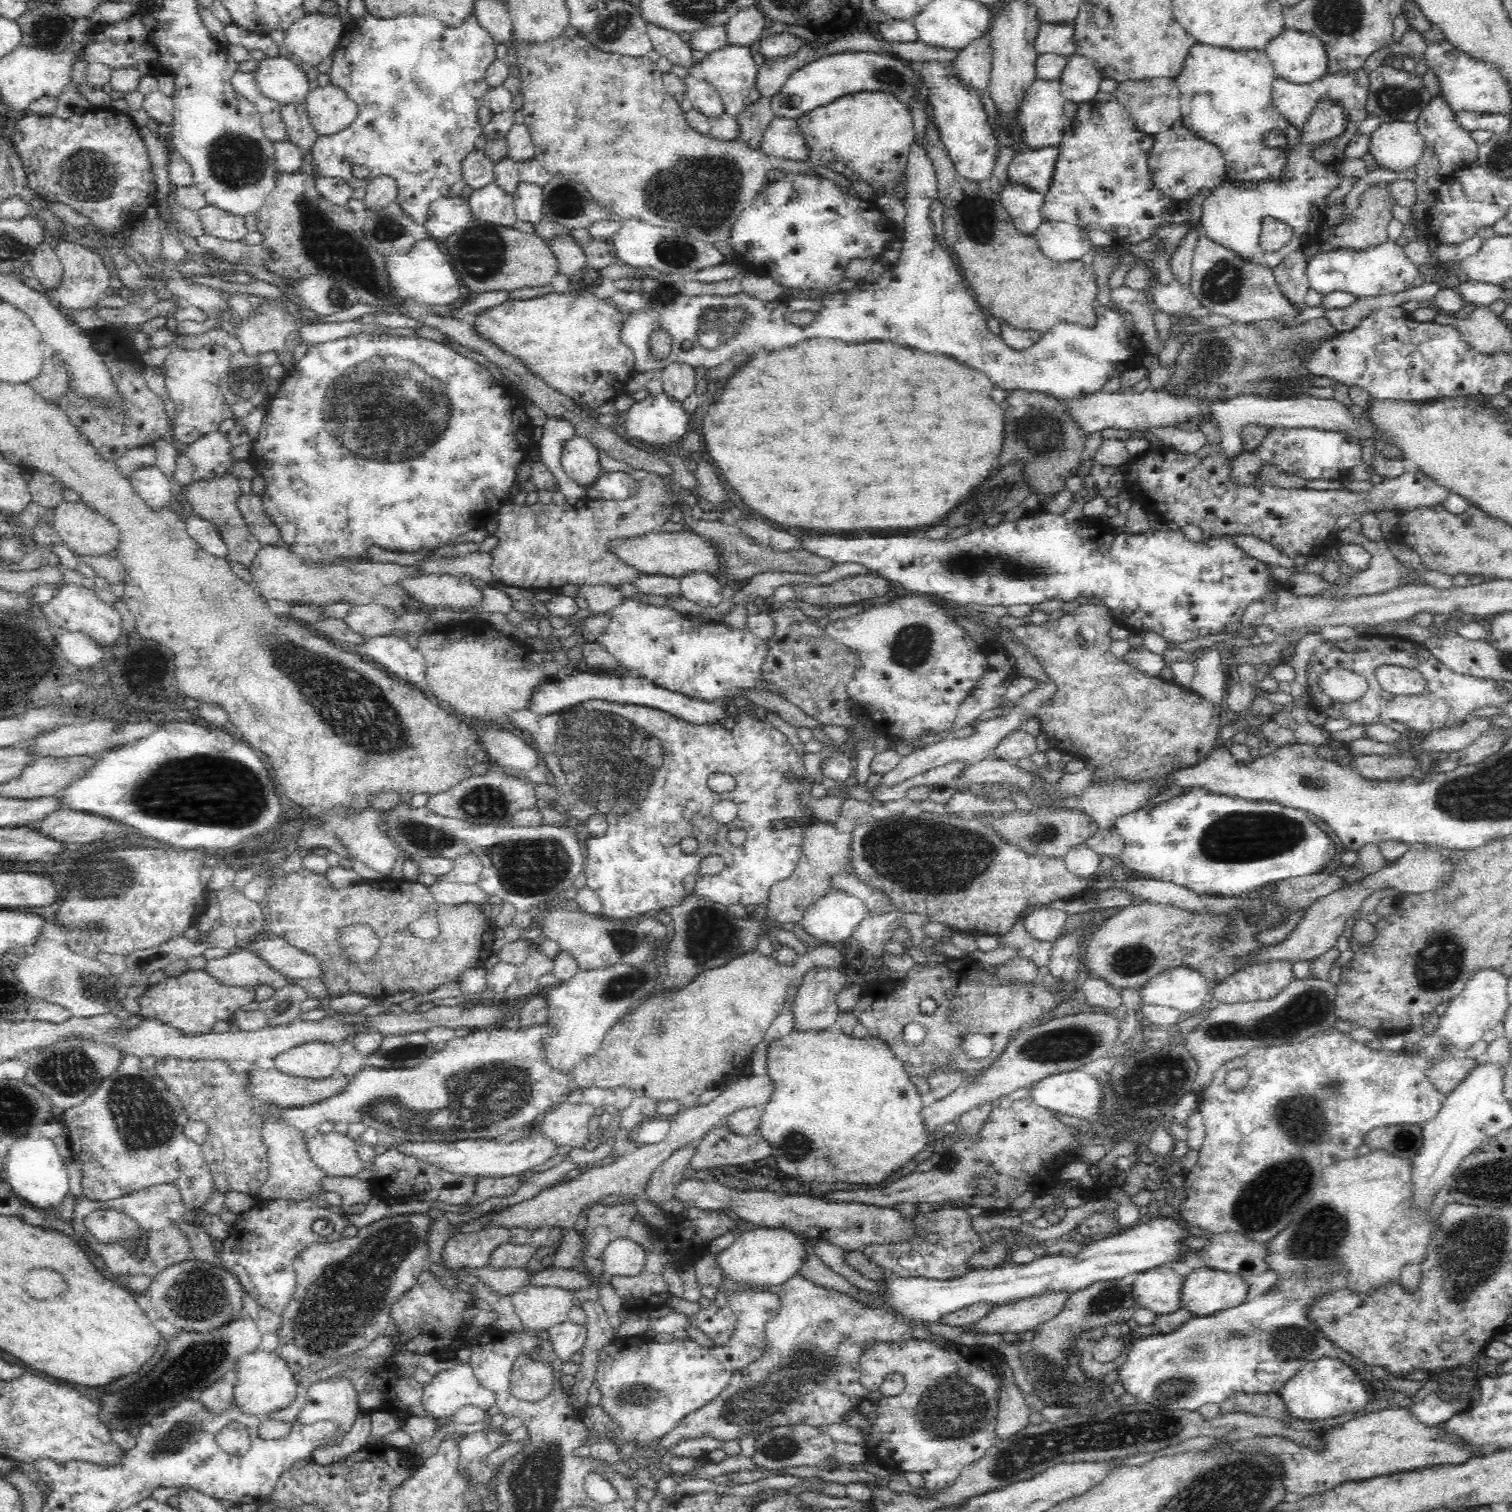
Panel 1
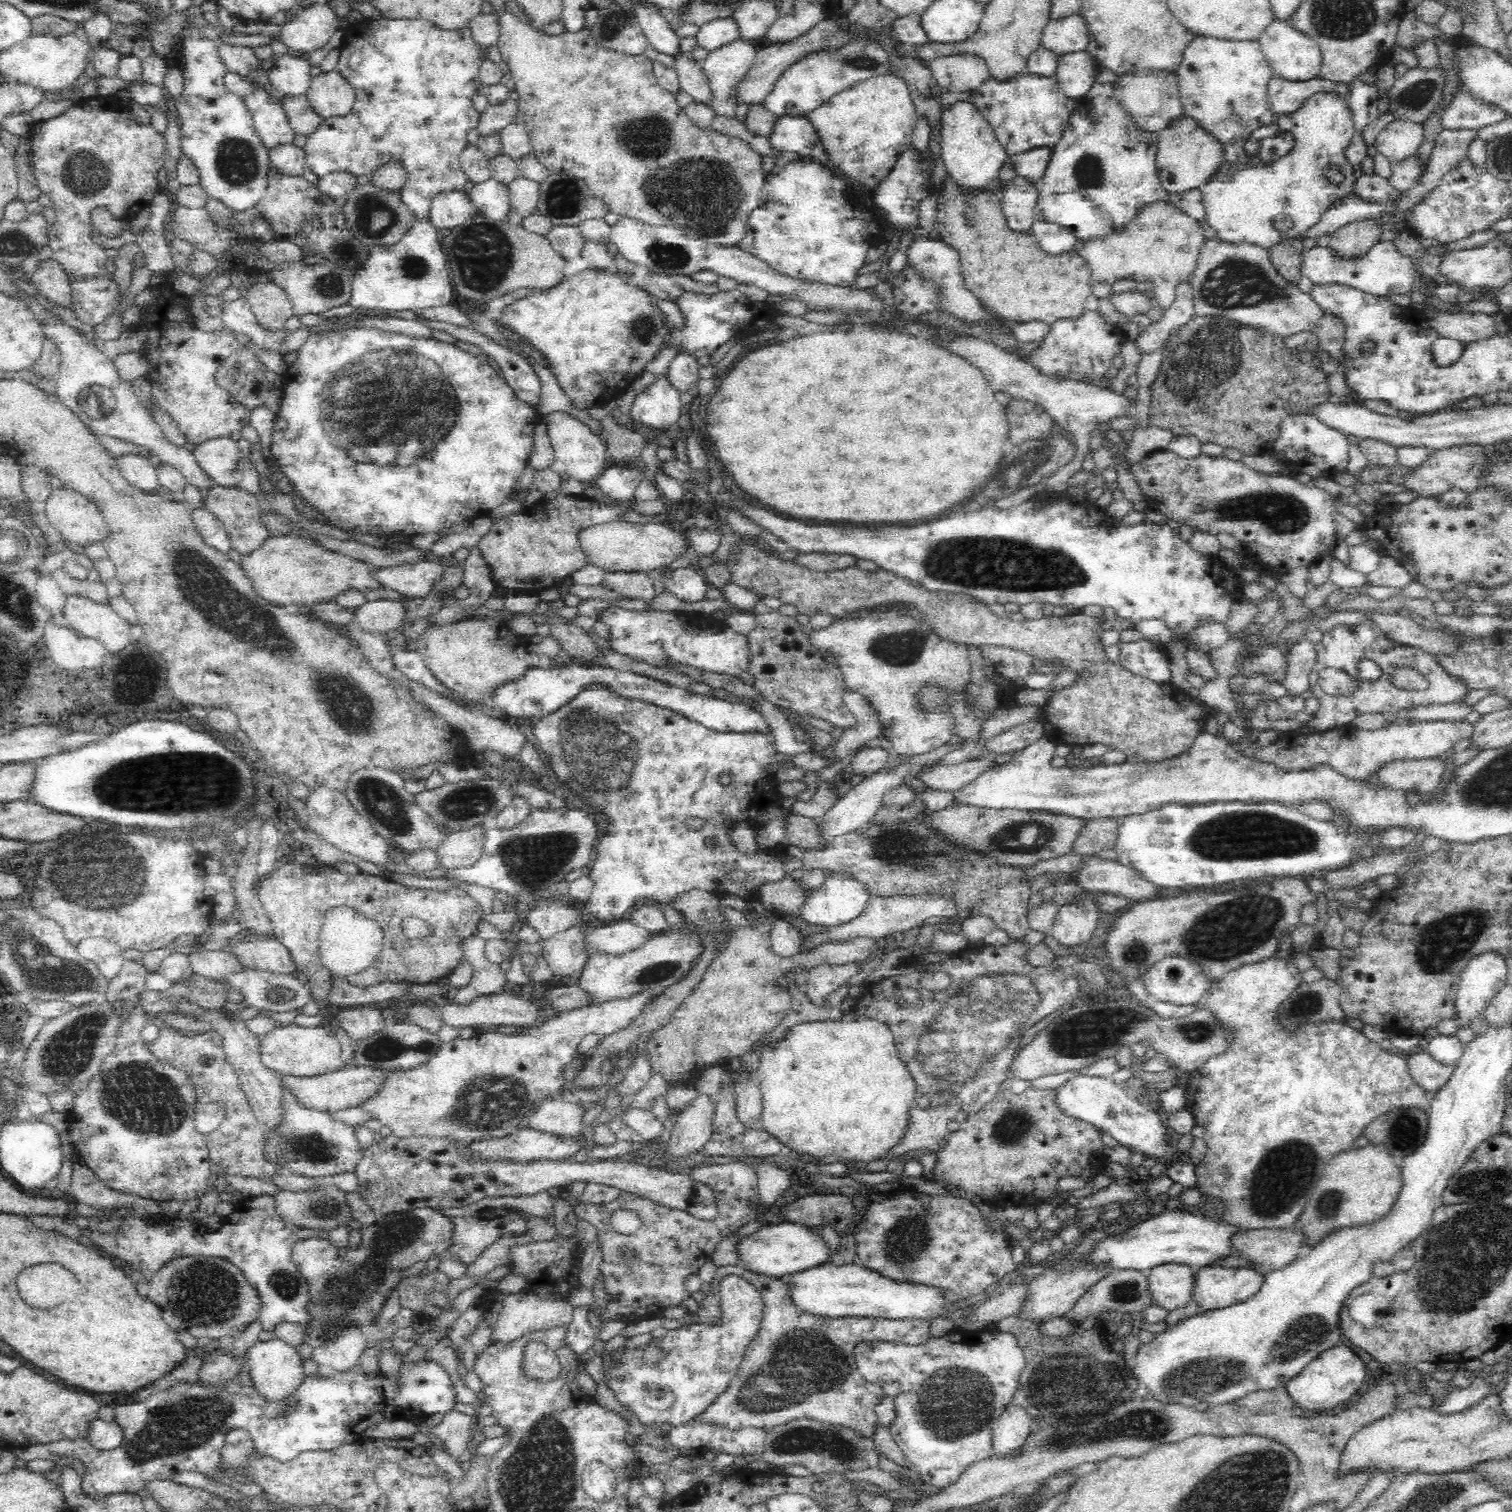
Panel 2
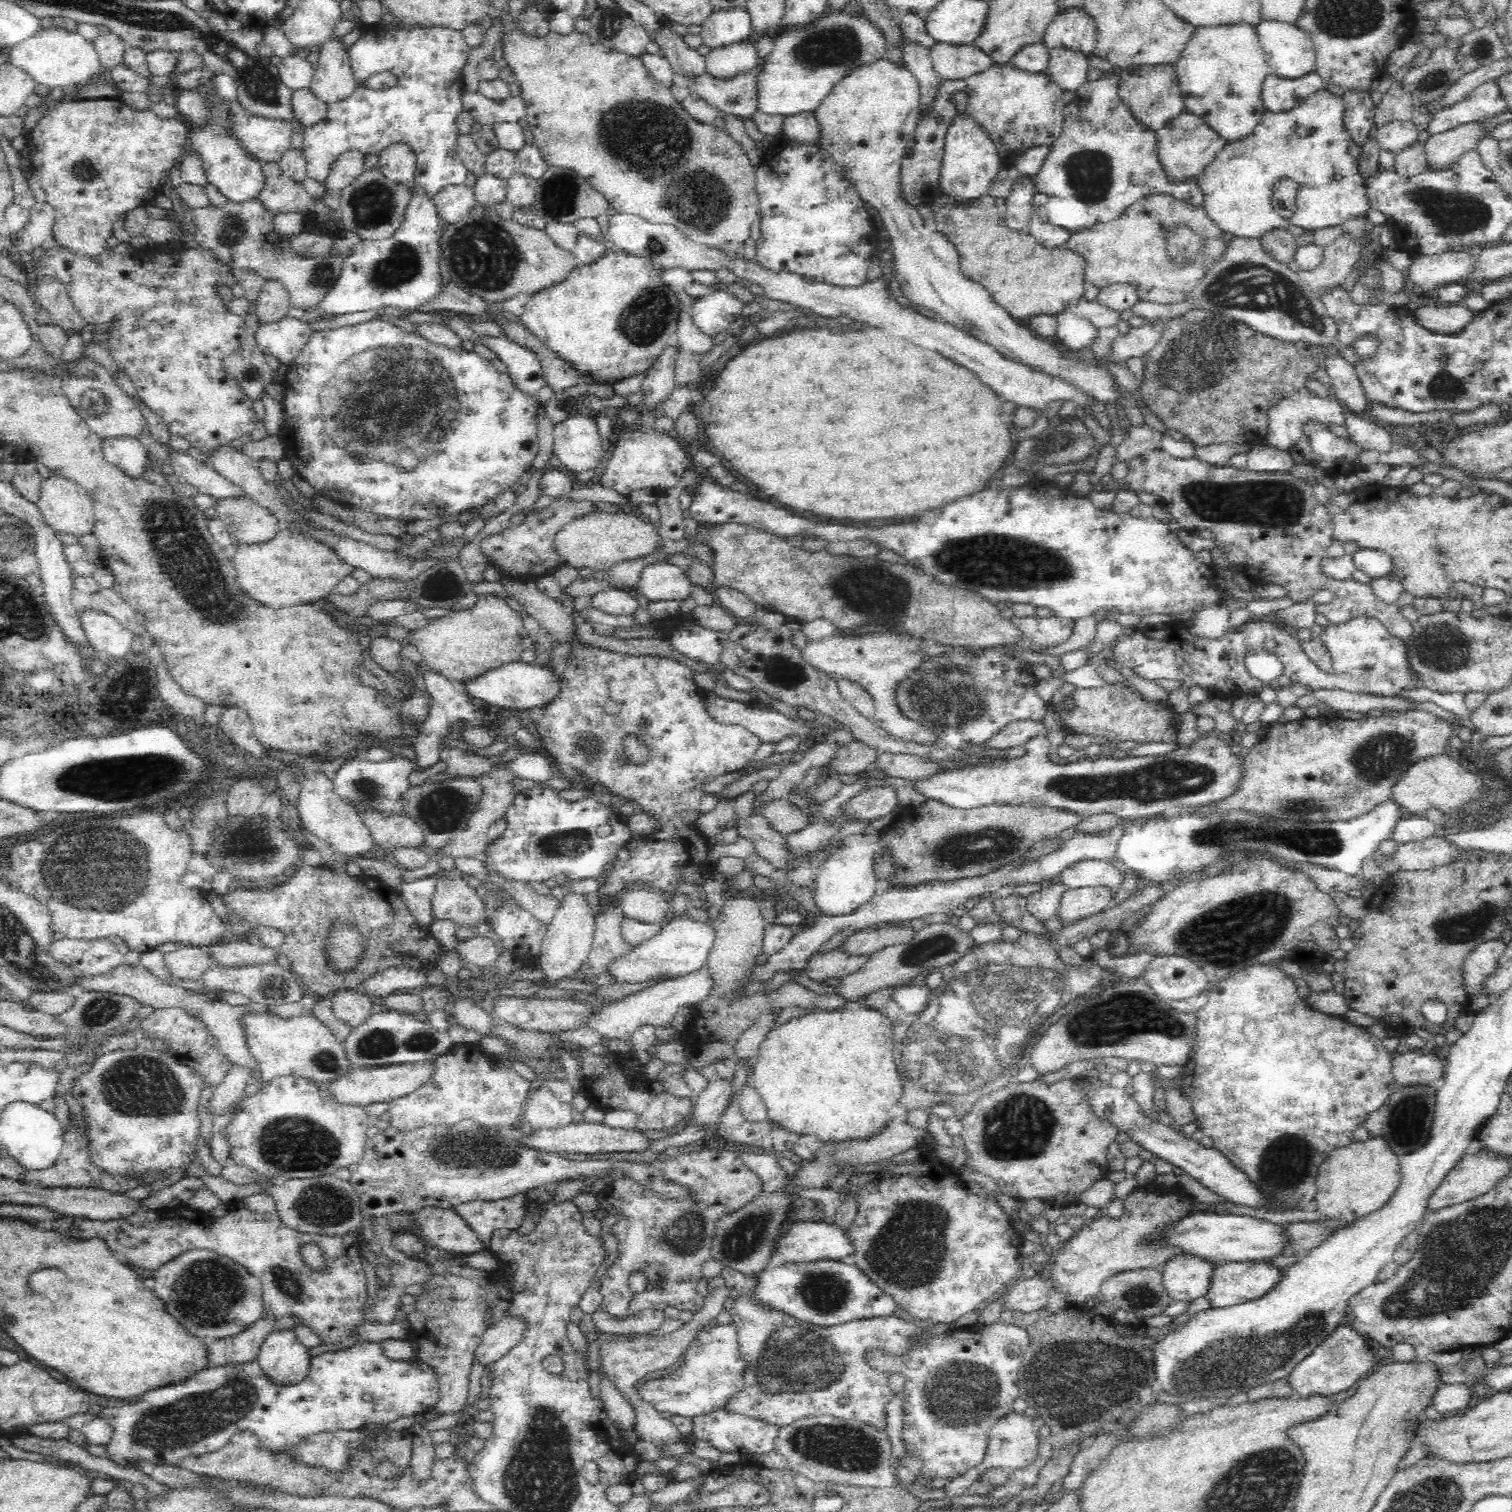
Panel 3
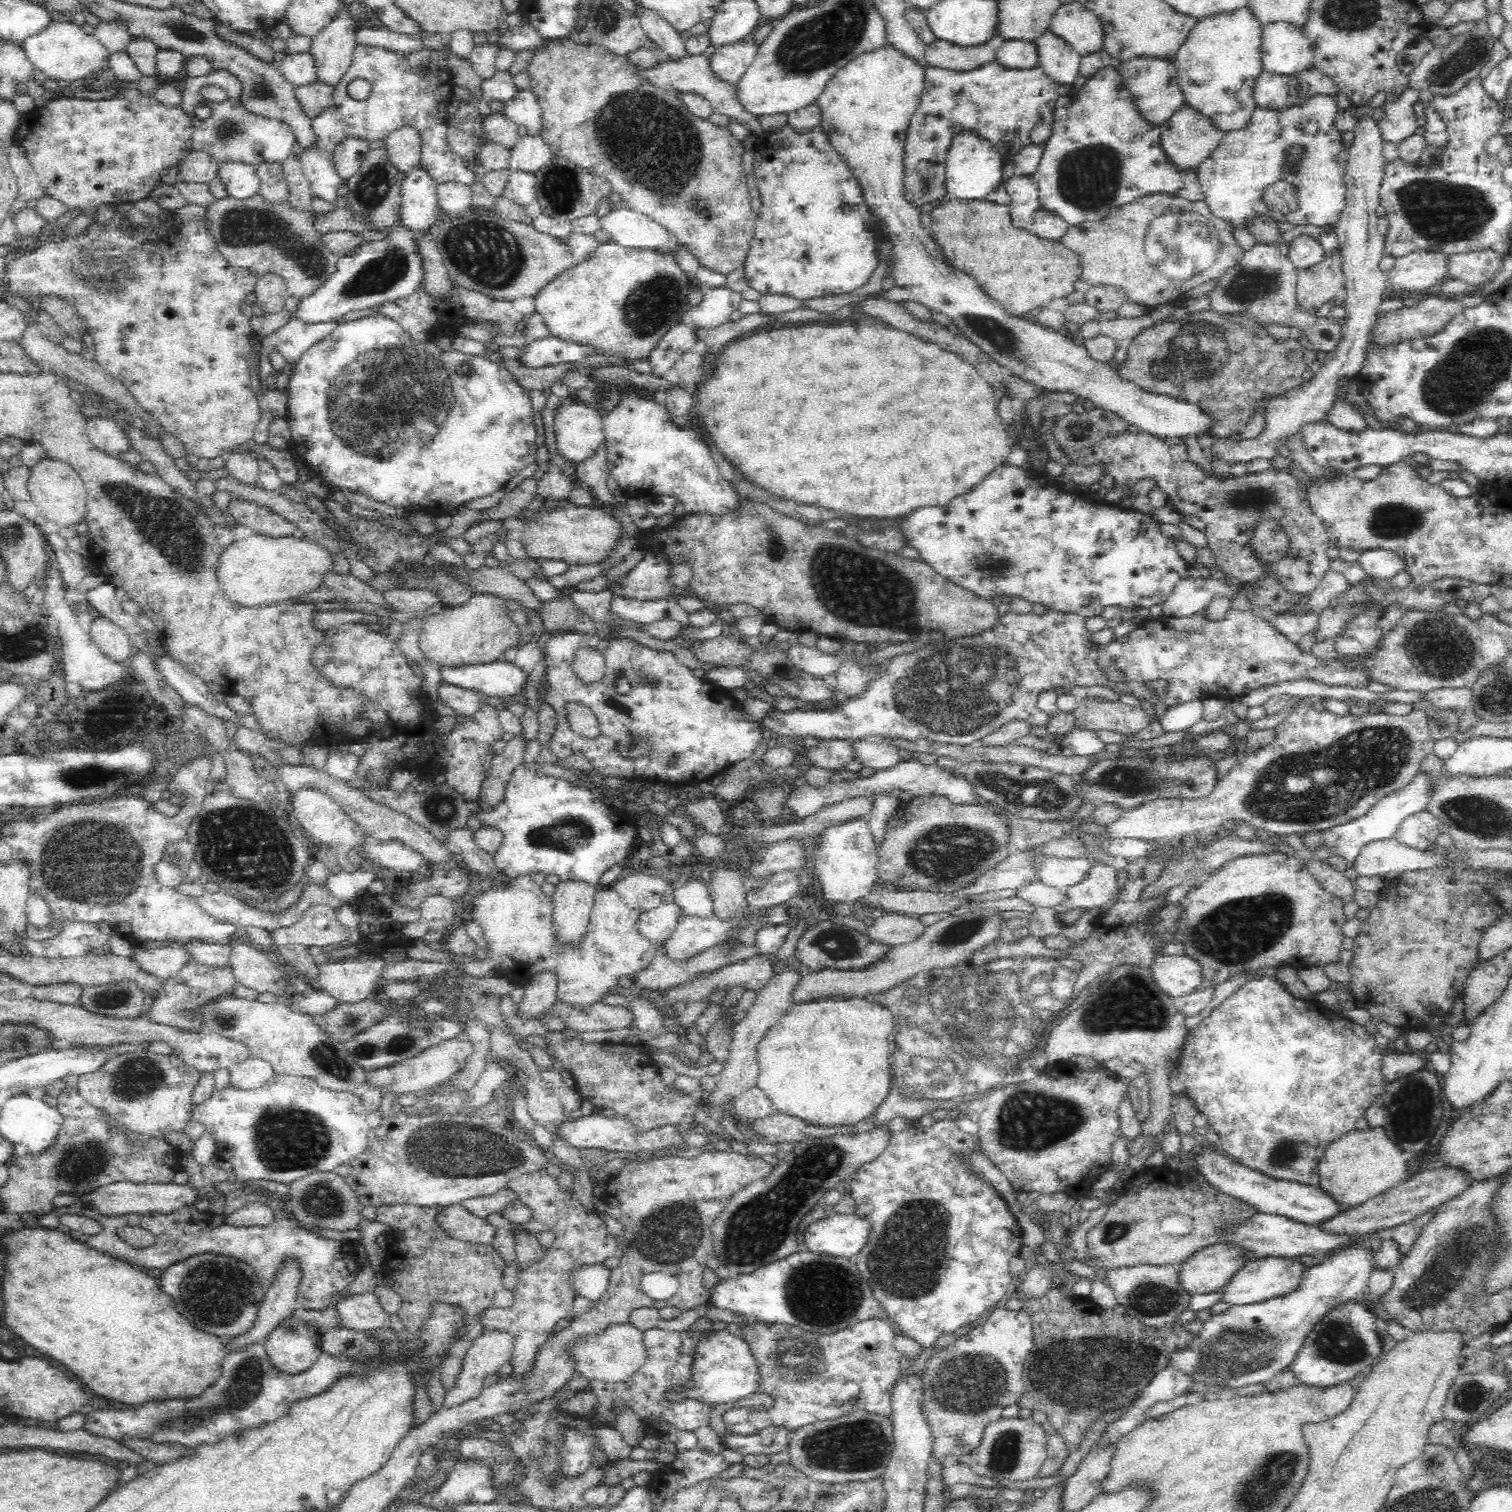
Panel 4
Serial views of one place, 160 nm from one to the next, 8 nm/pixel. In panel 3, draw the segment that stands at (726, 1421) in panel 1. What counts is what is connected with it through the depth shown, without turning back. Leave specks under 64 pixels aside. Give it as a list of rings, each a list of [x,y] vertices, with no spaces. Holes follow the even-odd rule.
[[[723,1267],[721,1270],[724,1286],[728,1288],[728,1300],[724,1300],[723,1309],[729,1308],[733,1325],[736,1327],[737,1343],[742,1358],[746,1360],[744,1372],[745,1388],[736,1394],[726,1408],[749,1418],[760,1418],[768,1425],[778,1428],[789,1426],[807,1417],[831,1415],[843,1420],[860,1420],[885,1430],[886,1405],[894,1398],[894,1392],[888,1386],[888,1374],[880,1372],[872,1363],[868,1363],[870,1352],[879,1352],[882,1356],[904,1356],[911,1347],[912,1338],[926,1332],[927,1328],[904,1321],[898,1316],[872,1317],[847,1322],[846,1325],[832,1326],[830,1329],[805,1324],[775,1310],[762,1310],[749,1301],[751,1290],[755,1285],[754,1275],[745,1276],[741,1272]],[[840,1392],[850,1396],[850,1404],[840,1408],[836,1398]]]

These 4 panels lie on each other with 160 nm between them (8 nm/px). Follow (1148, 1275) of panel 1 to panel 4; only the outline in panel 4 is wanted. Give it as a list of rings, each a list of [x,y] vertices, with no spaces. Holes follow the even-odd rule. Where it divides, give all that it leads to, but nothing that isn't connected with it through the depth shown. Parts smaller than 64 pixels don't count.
[[[1222,1240],[1200,1250],[1178,1267],[1180,1283],[1193,1295],[1219,1291],[1251,1259],[1238,1243]]]

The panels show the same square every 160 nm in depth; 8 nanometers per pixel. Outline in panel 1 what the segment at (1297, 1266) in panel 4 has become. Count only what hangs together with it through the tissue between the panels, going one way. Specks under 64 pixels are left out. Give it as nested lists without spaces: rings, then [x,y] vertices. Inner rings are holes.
[[[1196,1267],[1185,1276],[1180,1296],[1181,1307],[1193,1316],[1203,1317],[1246,1300],[1251,1283],[1244,1275],[1212,1267]]]

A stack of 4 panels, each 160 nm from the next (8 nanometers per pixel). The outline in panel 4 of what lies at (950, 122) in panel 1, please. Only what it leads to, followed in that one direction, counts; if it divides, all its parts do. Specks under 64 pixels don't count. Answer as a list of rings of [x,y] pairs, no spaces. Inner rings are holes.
[[[966,130],[956,135],[947,152],[945,173],[947,198],[959,201],[975,201],[986,198],[986,194],[1002,186],[1004,158],[991,142]]]

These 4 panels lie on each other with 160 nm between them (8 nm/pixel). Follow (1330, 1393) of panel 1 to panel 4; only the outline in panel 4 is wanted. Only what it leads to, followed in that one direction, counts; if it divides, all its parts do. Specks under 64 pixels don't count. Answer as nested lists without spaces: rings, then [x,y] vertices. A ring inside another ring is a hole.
[[[1365,1296],[1362,1301],[1350,1299],[1330,1307],[1319,1321],[1311,1326],[1296,1358],[1288,1366],[1298,1383],[1326,1388],[1361,1378],[1382,1355],[1382,1338],[1378,1335],[1381,1325],[1378,1320]]]

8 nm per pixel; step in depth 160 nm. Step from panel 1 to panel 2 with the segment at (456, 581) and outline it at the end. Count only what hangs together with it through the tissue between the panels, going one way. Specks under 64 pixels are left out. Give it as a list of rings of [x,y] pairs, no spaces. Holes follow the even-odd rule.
[[[427,559],[414,564],[374,567],[370,572],[371,577],[385,588],[409,597],[427,595],[433,582],[442,574],[445,574],[445,566]]]

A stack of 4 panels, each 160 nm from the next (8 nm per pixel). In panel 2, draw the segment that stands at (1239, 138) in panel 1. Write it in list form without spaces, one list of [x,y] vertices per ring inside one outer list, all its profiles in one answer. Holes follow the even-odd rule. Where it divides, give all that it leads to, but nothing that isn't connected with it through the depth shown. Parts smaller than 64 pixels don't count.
[[[1195,35],[1184,52],[1182,64],[1175,72],[1178,78],[1183,116],[1194,119],[1204,130],[1215,136],[1223,146],[1224,159],[1230,162],[1250,158],[1243,146],[1253,130],[1275,123],[1276,114],[1271,111],[1268,99],[1268,82],[1273,74],[1269,62],[1256,39],[1225,39],[1210,35]]]

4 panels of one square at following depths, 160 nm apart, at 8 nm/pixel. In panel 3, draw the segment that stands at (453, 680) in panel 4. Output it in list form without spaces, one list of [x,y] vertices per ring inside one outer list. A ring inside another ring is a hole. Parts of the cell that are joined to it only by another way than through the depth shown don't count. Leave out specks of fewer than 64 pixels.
[[[520,660],[484,671],[471,679],[466,679],[460,686],[466,688],[472,699],[482,700],[485,704],[510,710],[530,711],[546,706],[553,699],[559,691],[559,677],[552,669],[548,669],[548,666],[524,663]]]

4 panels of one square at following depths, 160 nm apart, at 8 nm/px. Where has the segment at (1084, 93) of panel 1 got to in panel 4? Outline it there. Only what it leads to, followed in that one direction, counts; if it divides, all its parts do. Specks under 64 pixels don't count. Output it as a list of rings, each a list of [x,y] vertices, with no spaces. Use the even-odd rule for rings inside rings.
[[[1050,27],[1038,35],[1033,44],[1039,66],[1043,72],[1059,85],[1073,85],[1079,76],[1078,67],[1081,55],[1078,54],[1060,35],[1050,31]]]

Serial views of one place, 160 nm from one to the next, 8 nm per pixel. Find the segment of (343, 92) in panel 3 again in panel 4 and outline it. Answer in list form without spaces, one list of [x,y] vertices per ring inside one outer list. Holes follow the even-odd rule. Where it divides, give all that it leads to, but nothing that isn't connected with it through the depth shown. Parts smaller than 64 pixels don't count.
[[[340,1],[336,18],[333,18],[328,26],[324,26],[322,30],[319,30],[311,38],[311,47],[309,50],[314,55],[314,61],[316,61],[318,81],[336,86],[342,80],[344,73],[348,70],[352,62],[354,49],[357,45],[356,32],[358,29],[359,27],[357,27],[356,22],[352,20],[352,16],[348,12],[348,6]]]

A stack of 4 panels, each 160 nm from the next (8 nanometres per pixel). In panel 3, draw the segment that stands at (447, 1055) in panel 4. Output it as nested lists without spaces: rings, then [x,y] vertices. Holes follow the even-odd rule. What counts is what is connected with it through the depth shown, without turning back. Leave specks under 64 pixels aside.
[[[435,1056],[424,1060],[424,1062],[400,1065],[353,1068],[346,1076],[328,1084],[328,1093],[332,1095],[332,1099],[338,1099],[342,1103],[356,1103],[363,1107],[377,1102],[391,1102],[418,1090],[424,1084],[428,1084],[436,1074],[438,1058],[439,1056]]]

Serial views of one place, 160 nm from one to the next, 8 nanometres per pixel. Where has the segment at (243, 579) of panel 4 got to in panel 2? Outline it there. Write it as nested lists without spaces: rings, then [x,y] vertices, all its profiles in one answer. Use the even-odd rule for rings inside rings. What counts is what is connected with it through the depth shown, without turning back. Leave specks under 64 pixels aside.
[[[272,535],[260,548],[241,557],[239,566],[256,594],[274,606],[312,607],[314,604],[332,601],[338,594],[351,589],[364,593],[382,586],[370,575],[374,567],[349,556],[328,551],[300,537]]]

